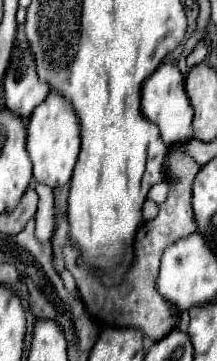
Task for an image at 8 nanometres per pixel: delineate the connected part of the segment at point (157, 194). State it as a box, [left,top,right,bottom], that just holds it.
[148,180,170,204]

